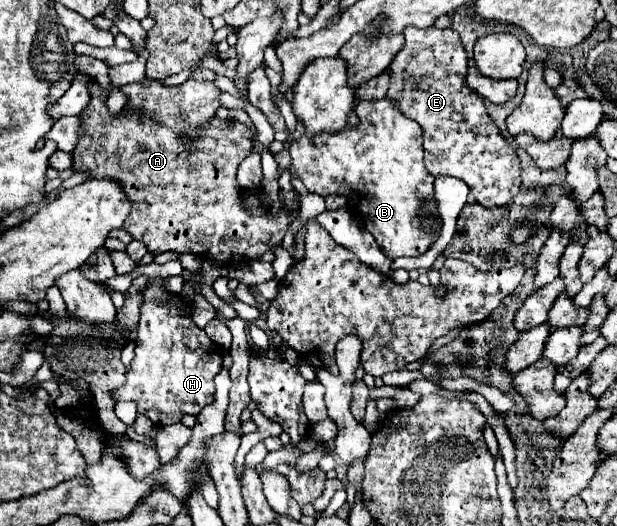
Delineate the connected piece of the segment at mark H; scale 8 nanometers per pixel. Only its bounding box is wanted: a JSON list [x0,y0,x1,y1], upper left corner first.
[110,278,224,426]

